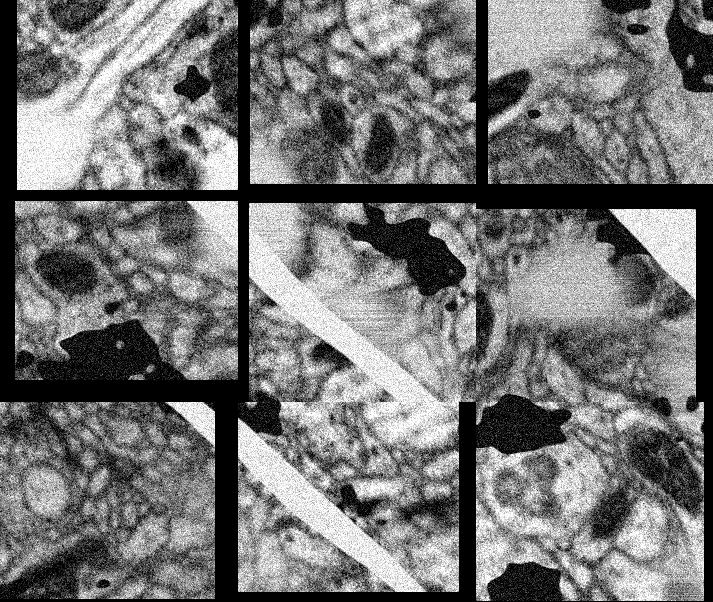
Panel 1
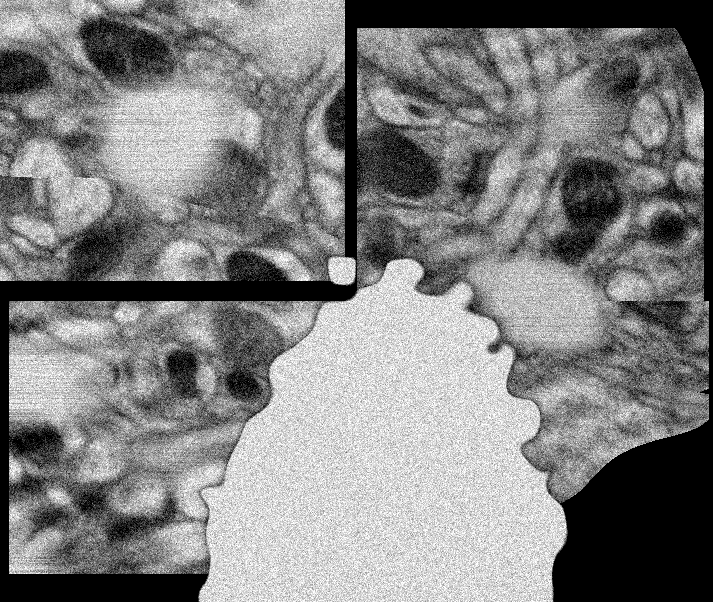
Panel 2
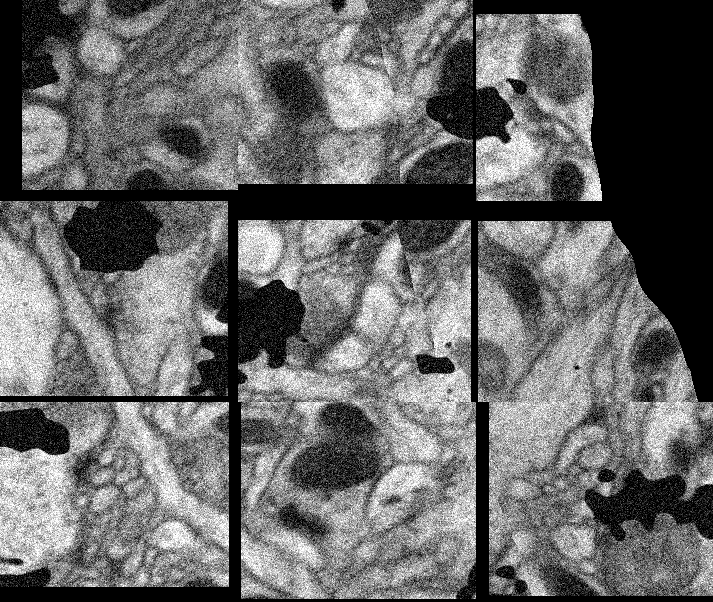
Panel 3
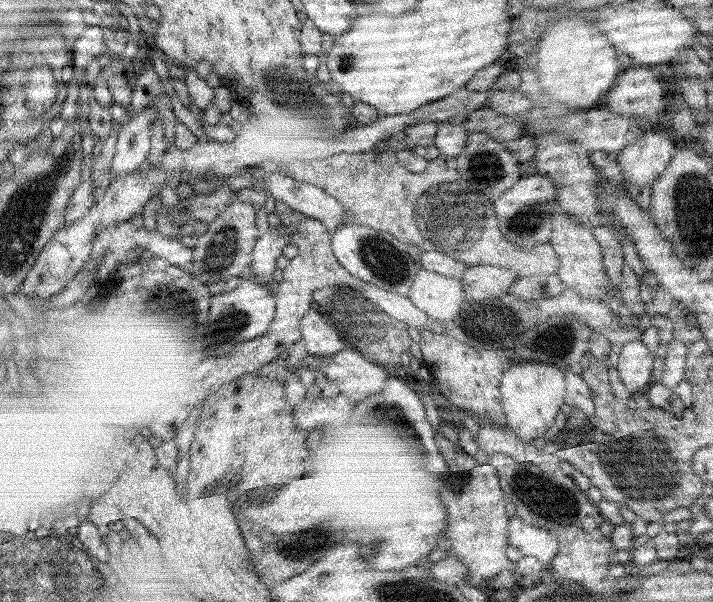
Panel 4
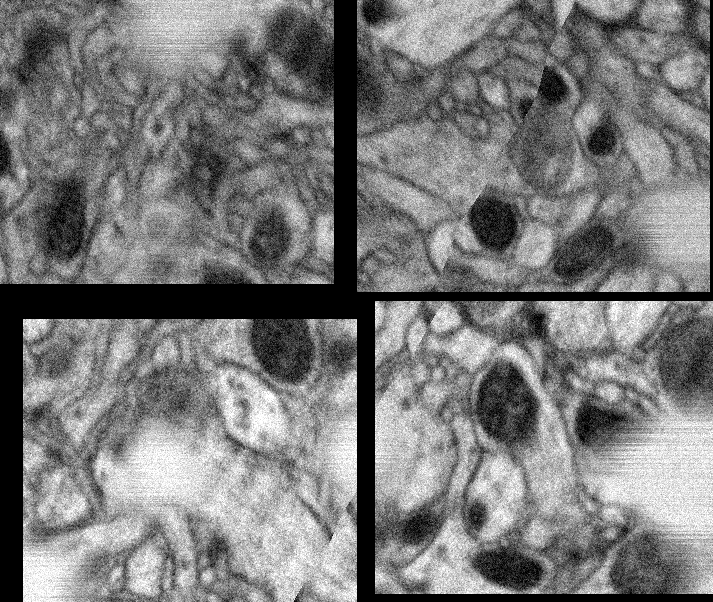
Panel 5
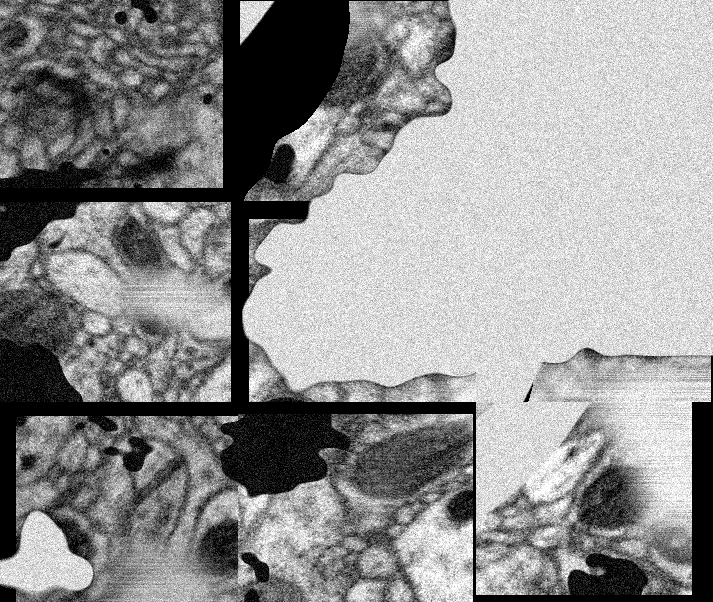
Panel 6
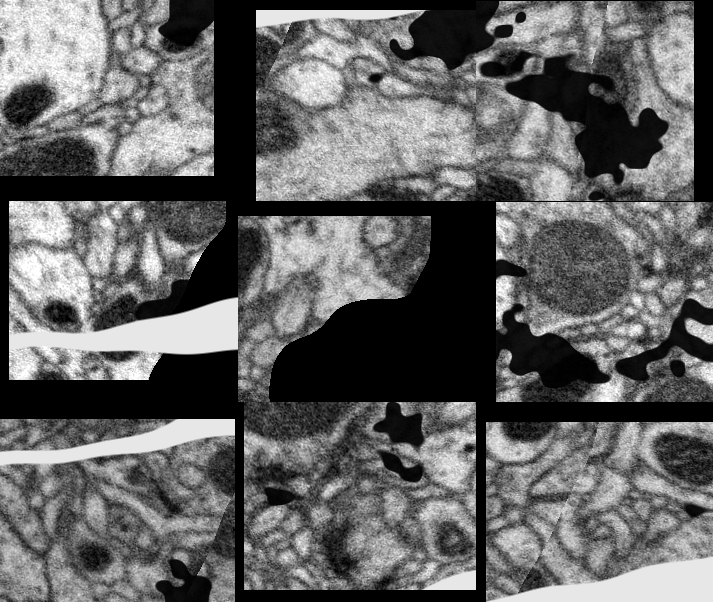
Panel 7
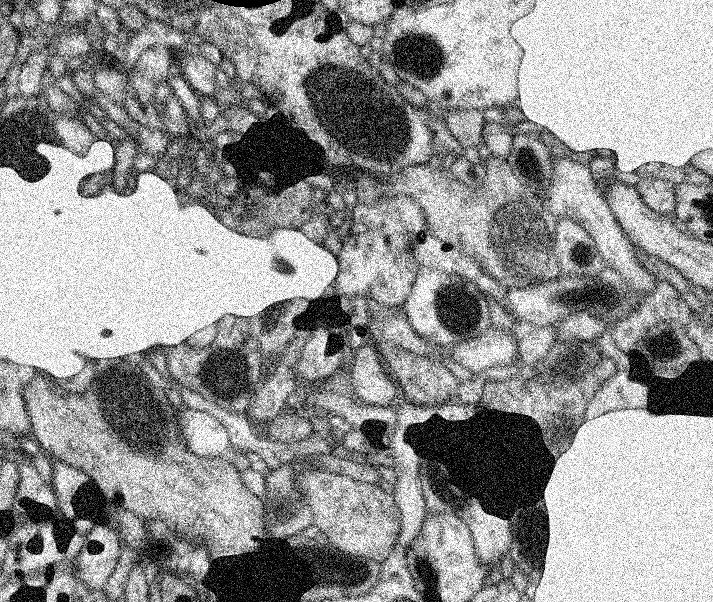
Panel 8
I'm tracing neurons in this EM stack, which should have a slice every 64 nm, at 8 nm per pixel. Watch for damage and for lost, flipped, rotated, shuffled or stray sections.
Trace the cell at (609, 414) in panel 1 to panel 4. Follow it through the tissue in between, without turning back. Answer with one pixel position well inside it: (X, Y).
(332, 414)

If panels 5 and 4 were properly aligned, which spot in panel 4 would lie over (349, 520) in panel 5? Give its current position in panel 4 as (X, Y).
(225, 508)

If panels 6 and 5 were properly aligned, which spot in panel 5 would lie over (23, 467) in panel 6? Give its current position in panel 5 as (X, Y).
(442, 451)

